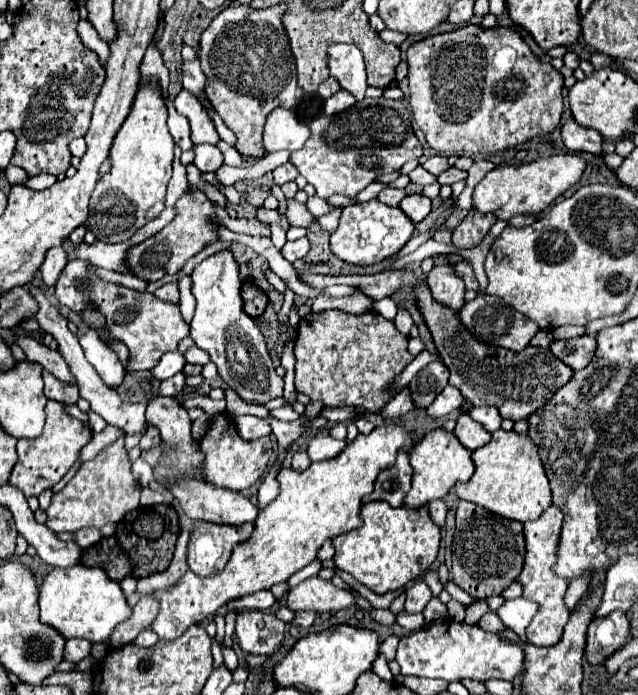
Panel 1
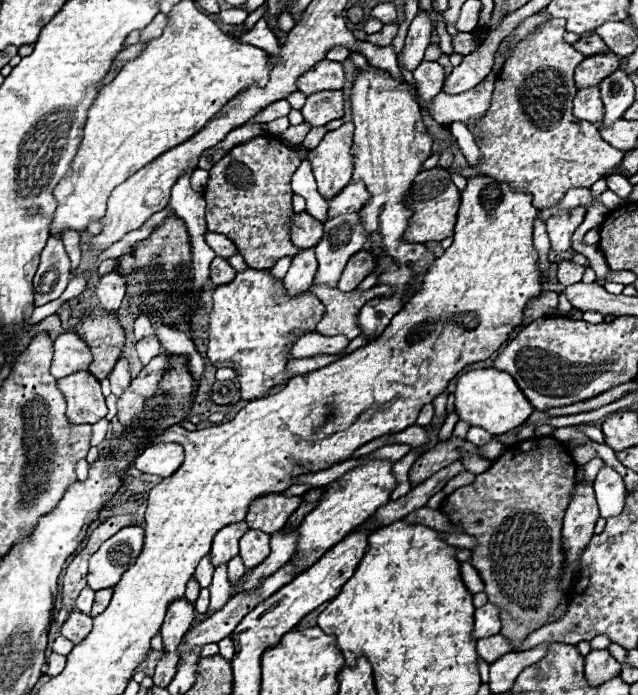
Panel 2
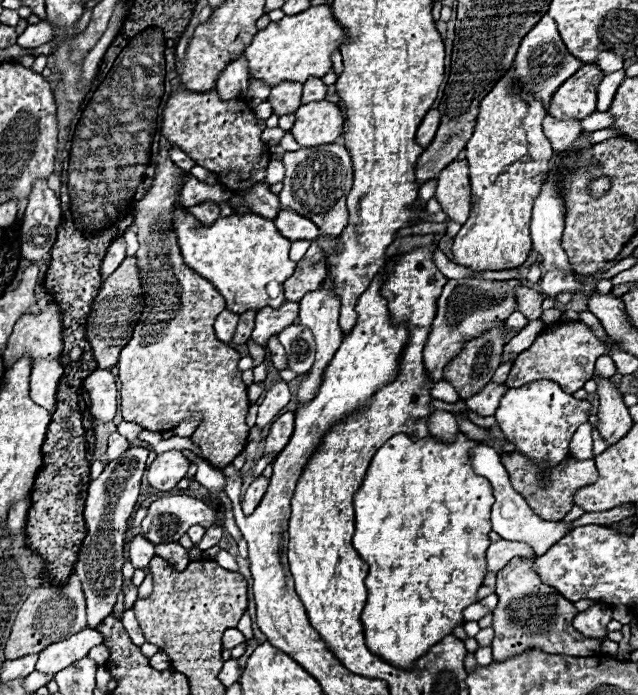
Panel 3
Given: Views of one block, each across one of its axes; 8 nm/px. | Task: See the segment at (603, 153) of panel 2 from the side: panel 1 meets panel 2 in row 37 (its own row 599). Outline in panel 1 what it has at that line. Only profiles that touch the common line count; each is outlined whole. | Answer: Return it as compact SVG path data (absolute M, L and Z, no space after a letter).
M550 506L548 510L544 510L544 514L538 520L524 522L526 560L524 560L524 570L518 576L518 582L524 586L522 596L540 604L540 610L534 616L534 622L526 630L526 636L528 636L530 644L534 644L534 646L552 646L552 644L556 644L562 636L562 630L564 630L568 618L570 618L570 612L564 606L564 592L566 592L568 584L566 584L566 580L558 578L552 572L552 564L556 562L554 550L558 546L562 518L564 518L562 510L556 508L556 506Z

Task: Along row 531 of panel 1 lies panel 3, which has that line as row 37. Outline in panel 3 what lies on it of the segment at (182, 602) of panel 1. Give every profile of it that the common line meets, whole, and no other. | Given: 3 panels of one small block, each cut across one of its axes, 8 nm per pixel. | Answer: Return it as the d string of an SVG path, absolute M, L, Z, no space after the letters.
M320 4L320 6L310 6L308 10L296 16L284 16L278 22L270 22L264 30L260 30L252 38L244 54L248 58L250 74L254 78L260 78L270 86L282 80L304 84L304 80L308 80L310 76L322 78L324 74L328 74L332 70L332 54L340 50L340 46L346 44L348 40L350 38L344 26L334 20L332 8Z

